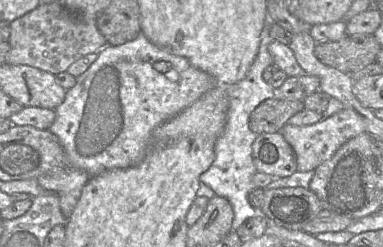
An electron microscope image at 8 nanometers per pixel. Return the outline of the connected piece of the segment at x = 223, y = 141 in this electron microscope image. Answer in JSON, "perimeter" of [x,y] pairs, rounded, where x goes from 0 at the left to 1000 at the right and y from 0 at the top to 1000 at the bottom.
{"perimeter":[[[697,93],[687,126],[674,219],[642,312],[593,352],[598,445],[590,502],[580,543],[561,575],[561,644],[556,660],[543,688],[522,709],[522,737],[548,757],[567,794],[585,798],[601,818],[611,858],[606,935],[619,935],[637,895],[676,866],[676,854],[648,818],[650,785],[666,765],[658,721],[671,696],[658,632],[658,583],[671,543],[653,522],[650,478],[658,449],[681,413],[718,393],[718,360],[684,312],[689,283],[700,267],[713,263],[713,243],[700,198],[710,166],[713,158],[700,134]]]}

